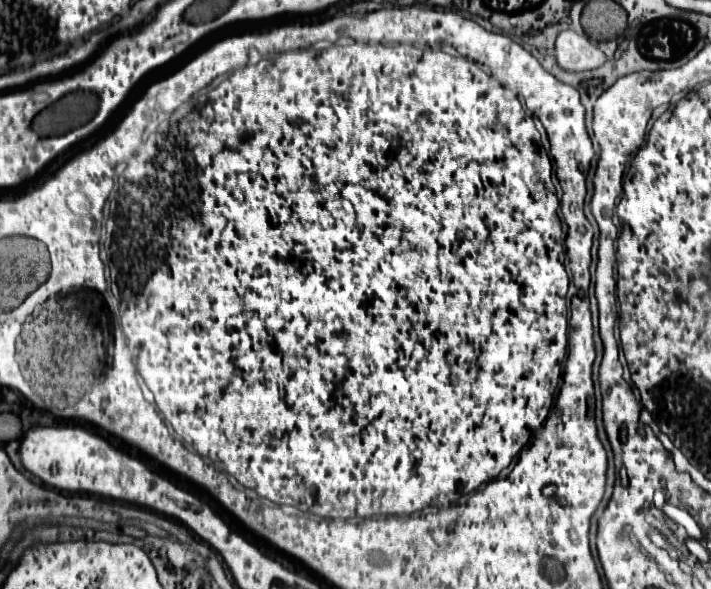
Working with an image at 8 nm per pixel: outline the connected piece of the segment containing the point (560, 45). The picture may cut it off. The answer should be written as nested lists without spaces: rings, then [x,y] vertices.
[[[562,31],[556,39],[556,63],[564,71],[588,71],[606,61],[606,55],[586,37],[574,31]]]

